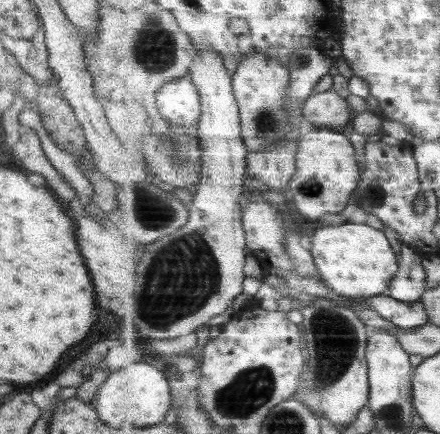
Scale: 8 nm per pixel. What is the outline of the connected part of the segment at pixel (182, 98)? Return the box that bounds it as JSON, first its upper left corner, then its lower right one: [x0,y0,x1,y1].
[158,74,204,127]

